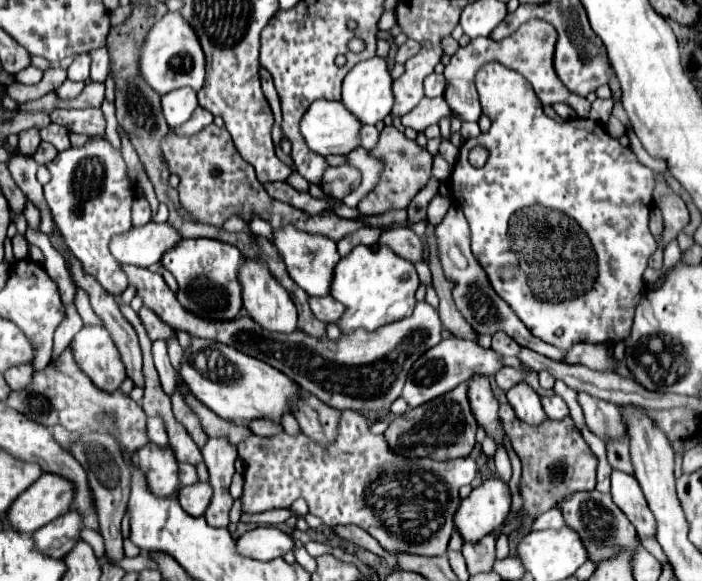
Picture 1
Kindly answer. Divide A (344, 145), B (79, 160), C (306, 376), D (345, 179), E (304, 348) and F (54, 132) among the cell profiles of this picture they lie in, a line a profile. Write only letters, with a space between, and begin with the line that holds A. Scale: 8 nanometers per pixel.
A
B
C E
D
F

